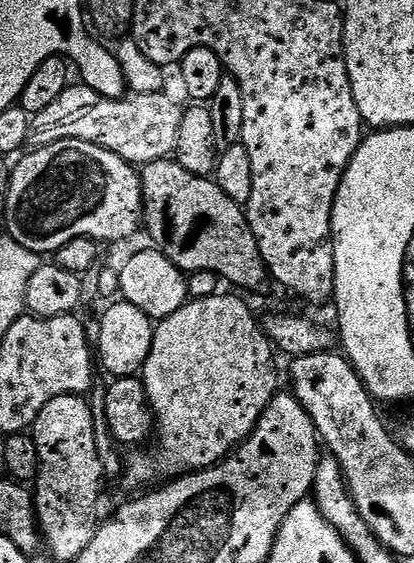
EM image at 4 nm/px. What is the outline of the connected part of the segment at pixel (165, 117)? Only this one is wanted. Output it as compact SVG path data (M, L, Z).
M71 84L64 92L60 92L60 96L56 96L54 103L48 104L48 108L44 108L44 112L31 117L29 145L37 148L59 142L65 138L75 138L103 146L108 152L116 152L116 156L120 156L138 168L145 166L148 162L171 157L176 144L176 132L180 132L183 107L177 106L167 94L166 92L155 94L130 92L120 98L109 98L108 96L100 96L100 92L96 92L93 85L77 86L77 84Z

